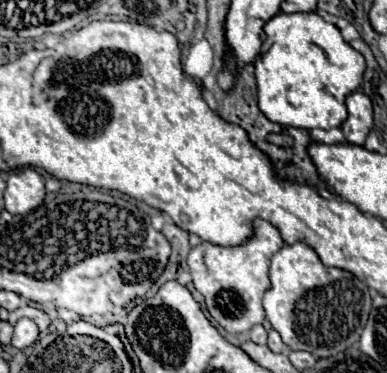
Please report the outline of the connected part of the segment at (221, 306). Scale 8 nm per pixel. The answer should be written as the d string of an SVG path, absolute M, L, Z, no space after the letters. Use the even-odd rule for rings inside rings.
M254 220L254 234L238 246L216 246L202 242L194 246L188 254L188 266L198 292L204 294L208 312L212 318L228 332L240 334L248 332L254 324L266 318L262 308L262 294L268 288L268 268L270 258L284 246L280 232L266 220Z

